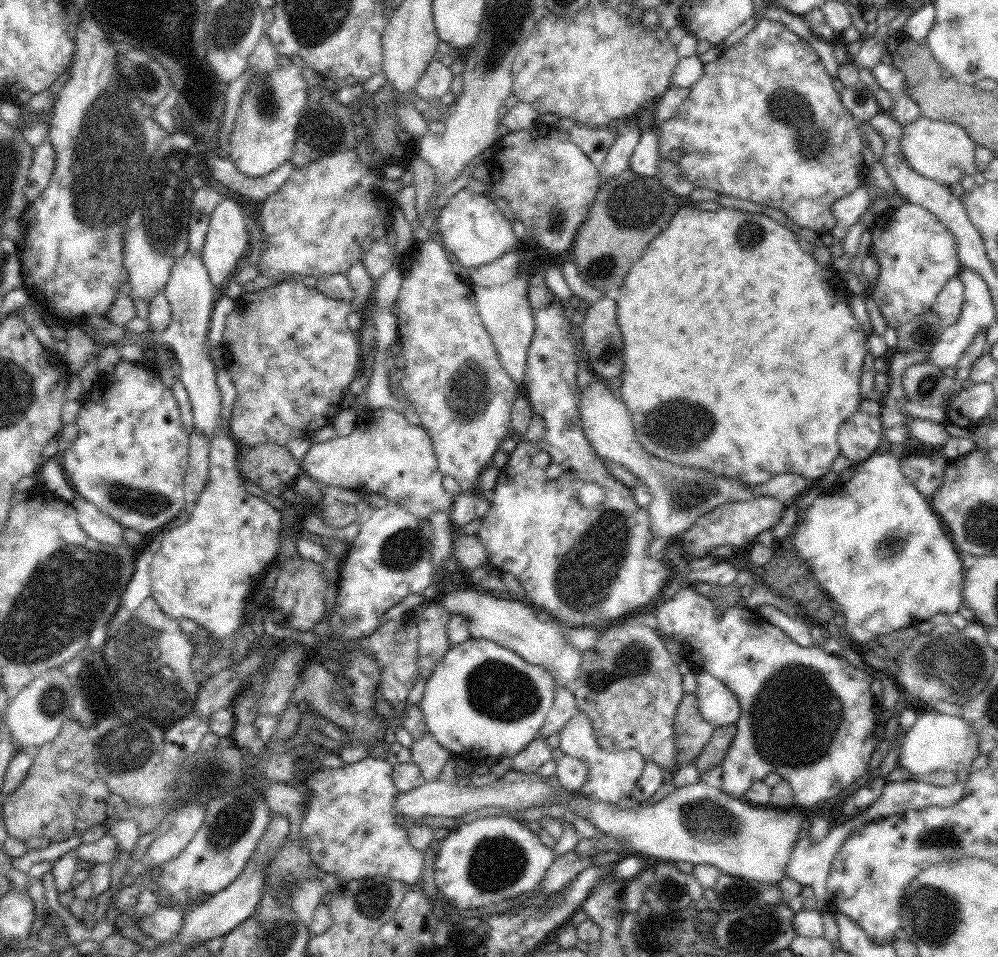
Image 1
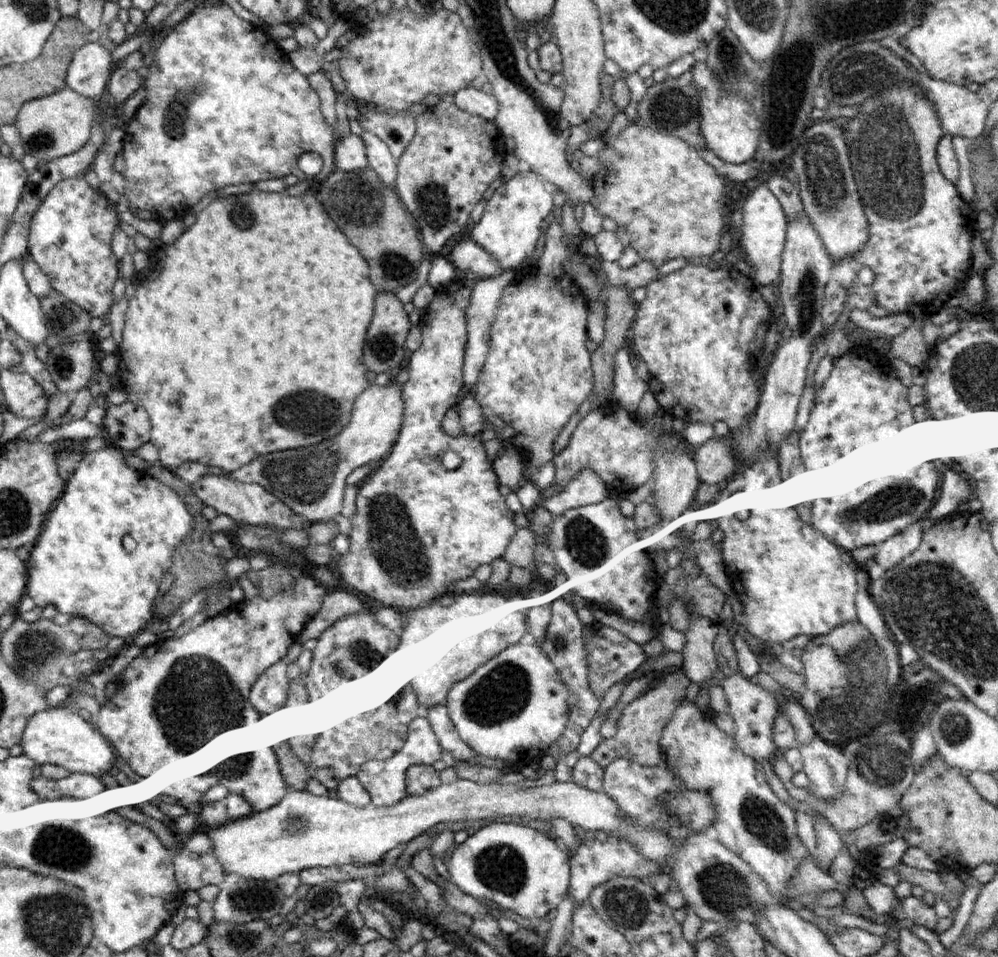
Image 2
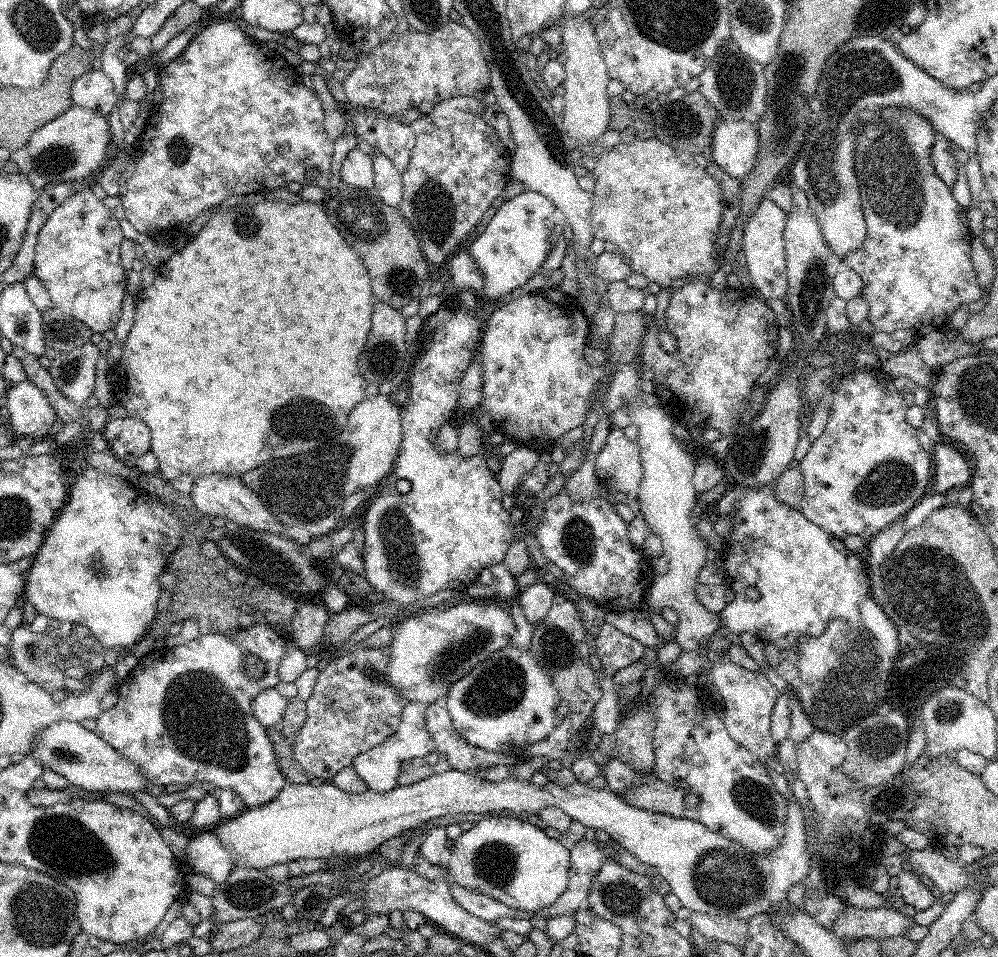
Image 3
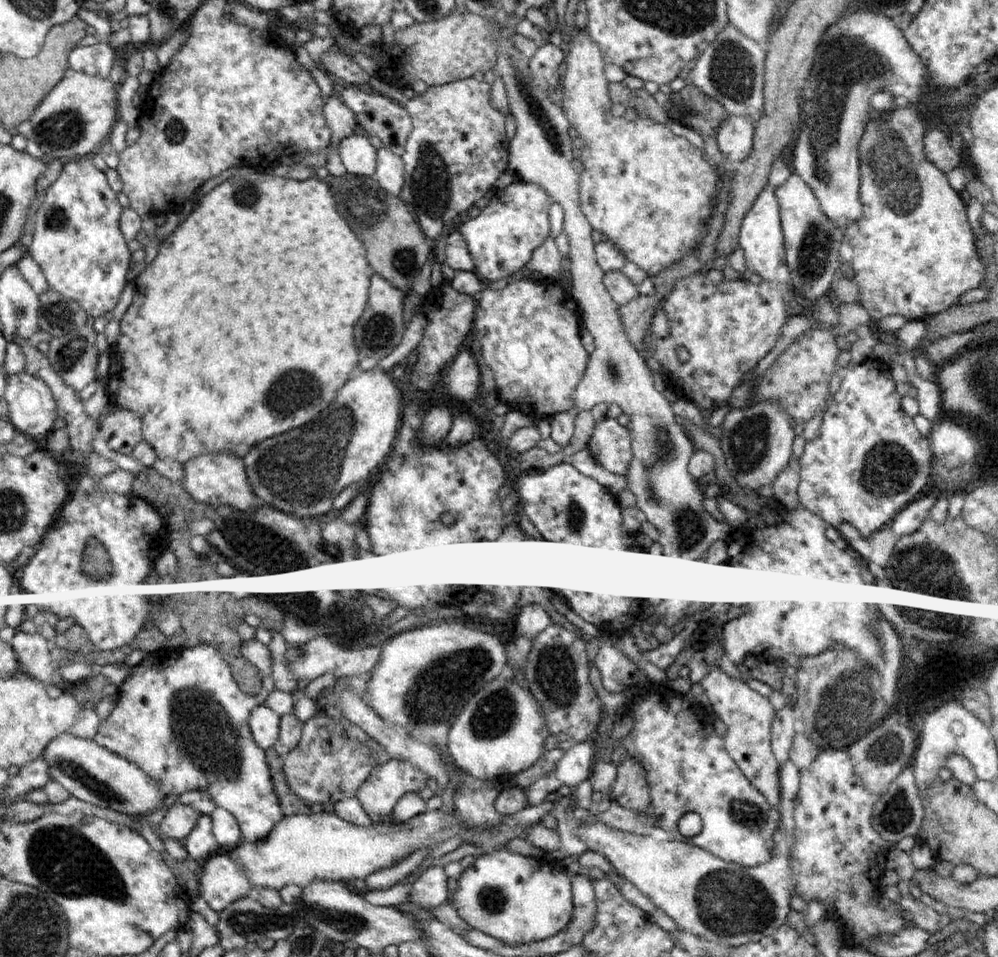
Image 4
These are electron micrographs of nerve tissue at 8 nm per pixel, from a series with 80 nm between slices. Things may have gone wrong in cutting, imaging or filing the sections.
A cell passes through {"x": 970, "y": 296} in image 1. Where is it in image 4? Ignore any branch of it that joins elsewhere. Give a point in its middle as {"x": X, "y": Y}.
{"x": 17, "y": 302}

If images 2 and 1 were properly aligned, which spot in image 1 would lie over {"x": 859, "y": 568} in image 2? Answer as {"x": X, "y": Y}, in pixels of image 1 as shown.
{"x": 143, "y": 555}

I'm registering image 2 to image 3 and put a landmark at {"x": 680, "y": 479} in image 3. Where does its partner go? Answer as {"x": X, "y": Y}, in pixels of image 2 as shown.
{"x": 678, "y": 473}

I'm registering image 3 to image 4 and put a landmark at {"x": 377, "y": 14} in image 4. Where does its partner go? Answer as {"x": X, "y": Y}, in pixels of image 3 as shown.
{"x": 377, "y": 30}

